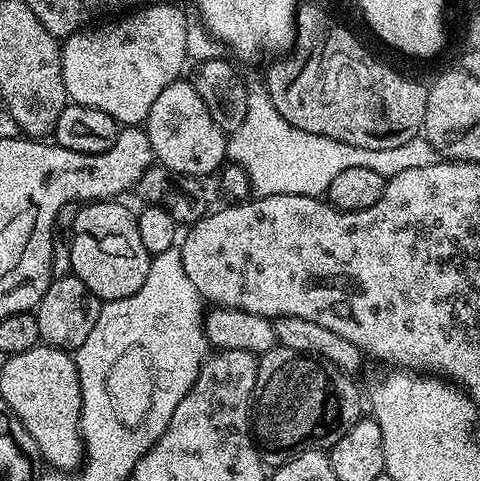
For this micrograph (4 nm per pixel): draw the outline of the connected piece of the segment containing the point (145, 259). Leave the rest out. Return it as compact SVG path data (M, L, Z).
M91 201L80 206L73 221L70 244L72 251L72 267L70 274L76 275L99 299L110 301L129 297L145 285L145 277L149 273L152 255L145 249L141 241L141 232L137 230L136 212L130 211L123 201Z

